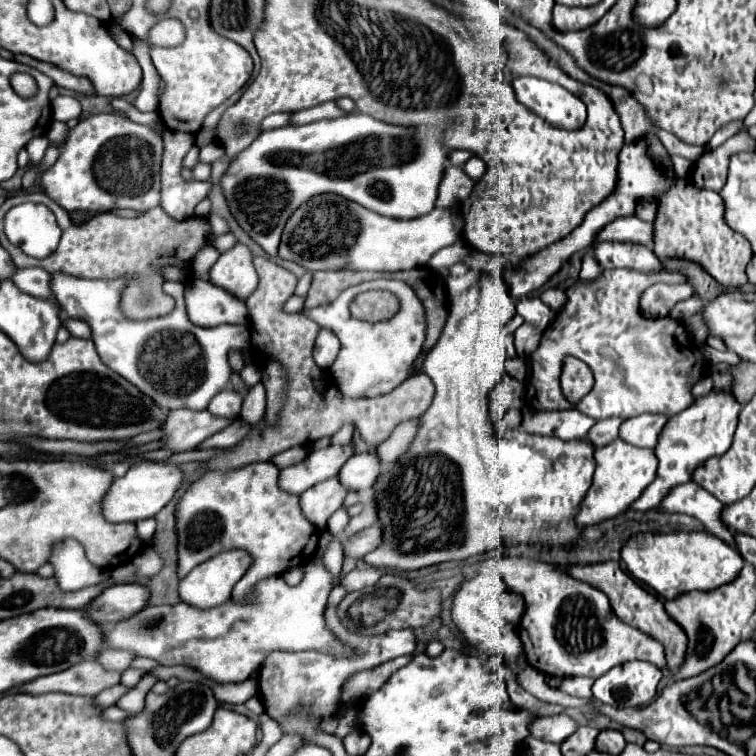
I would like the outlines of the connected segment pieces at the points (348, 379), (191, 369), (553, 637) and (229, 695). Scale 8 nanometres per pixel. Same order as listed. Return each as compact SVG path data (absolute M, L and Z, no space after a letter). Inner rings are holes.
M371 280L363 282L357 286L347 288L335 302L327 306L319 306L313 310L305 310L305 314L319 322L319 326L329 328L337 334L341 342L341 350L333 366L329 368L337 388L349 396L349 398L373 398L373 396L383 396L395 390L405 378L409 378L415 370L415 360L423 352L423 342L425 342L425 316L423 316L423 306L415 292L401 280ZM367 290L387 290L397 296L399 300L399 312L391 320L383 320L377 324L357 320L349 314L349 302L355 298L359 292Z
M53 274L51 288L69 318L83 320L91 326L93 342L99 358L119 376L129 380L149 398L153 398L159 408L175 410L205 410L209 400L217 392L225 390L231 366L227 362L227 352L231 348L249 346L249 326L245 324L221 324L215 328L193 326L185 312L183 284L165 282L163 292L175 298L175 310L163 318L151 318L143 322L127 320L119 310L121 290L125 288L125 278L119 280L81 280L67 274Z
M499 558L497 570L511 592L517 592L525 600L525 616L519 622L519 636L523 644L525 658L529 666L537 668L539 672L551 674L555 678L569 678L569 676L591 676L599 678L615 666L625 662L643 660L651 662L657 668L665 666L665 654L657 640L649 638L641 630L625 624L615 616L611 604L603 592L593 588L591 584L569 576L561 566L531 560L531 558Z
M253 678L239 682L239 684L207 684L213 688L215 698L219 702L229 702L229 704L245 704L249 698L257 694L257 682Z

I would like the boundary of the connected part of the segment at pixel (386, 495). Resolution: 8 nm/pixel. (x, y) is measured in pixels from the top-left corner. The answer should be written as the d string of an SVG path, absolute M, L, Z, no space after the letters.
M483 274L479 284L455 298L447 324L423 360L423 372L435 384L435 396L427 412L419 418L417 434L407 452L399 458L397 470L381 472L375 486L377 522L383 528L381 544L363 560L381 570L419 570L441 562L463 562L471 556L503 546L547 546L559 550L577 548L583 528L575 522L579 506L589 490L595 460L593 444L587 440L559 440L555 436L521 434L513 430L509 440L499 438L491 418L489 392L505 374L505 324L515 314L507 286L499 276Z

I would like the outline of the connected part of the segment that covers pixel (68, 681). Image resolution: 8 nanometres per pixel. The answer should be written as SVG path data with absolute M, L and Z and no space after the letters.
M83 660L63 672L41 676L29 684L25 684L25 692L41 694L41 692L67 692L75 696L95 696L113 684L119 684L121 672L103 670L93 660Z

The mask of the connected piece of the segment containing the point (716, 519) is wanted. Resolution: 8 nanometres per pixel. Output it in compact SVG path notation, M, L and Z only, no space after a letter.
M687 482L673 488L673 492L669 492L669 496L665 496L665 500L661 502L661 508L665 512L681 512L695 516L705 524L709 532L713 532L727 544L735 542L733 532L721 522L723 504L695 482Z

